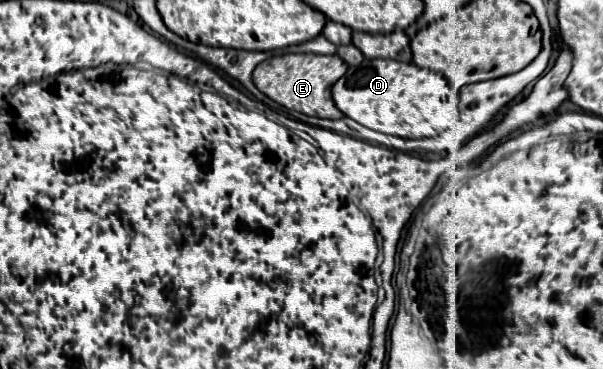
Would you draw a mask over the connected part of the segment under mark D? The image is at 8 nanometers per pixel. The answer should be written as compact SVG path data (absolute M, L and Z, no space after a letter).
M363 60L333 86L335 106L351 120L399 138L433 138L457 122L457 92L431 70L397 60Z

